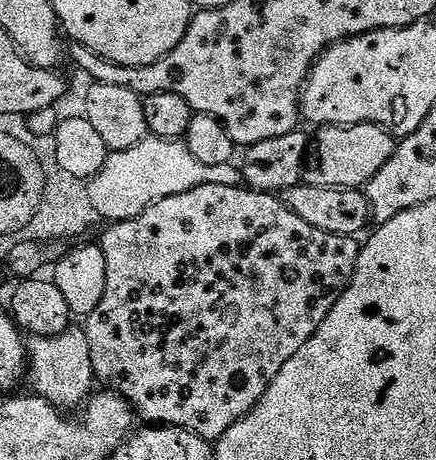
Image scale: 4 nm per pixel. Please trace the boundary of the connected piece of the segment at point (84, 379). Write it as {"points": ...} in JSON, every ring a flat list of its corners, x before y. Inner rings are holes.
{"points":[[72,326,61,336,31,339,28,344,28,380,29,376,34,383,33,391,55,408,74,410,85,405,96,388,92,354,85,331,81,327]]}

